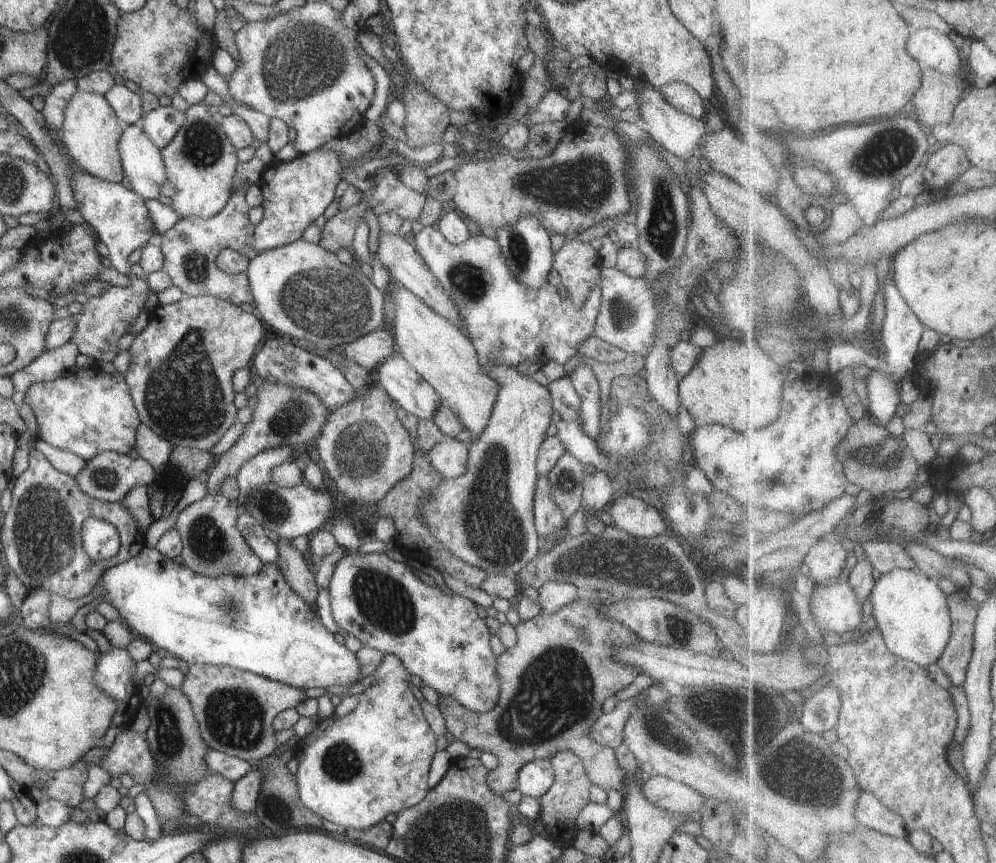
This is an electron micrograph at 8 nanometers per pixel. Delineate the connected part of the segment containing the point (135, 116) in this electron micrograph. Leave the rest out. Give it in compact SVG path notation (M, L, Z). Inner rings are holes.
M121 83L114 85L103 95L123 126L136 125L141 122L143 111L140 94L133 92Z

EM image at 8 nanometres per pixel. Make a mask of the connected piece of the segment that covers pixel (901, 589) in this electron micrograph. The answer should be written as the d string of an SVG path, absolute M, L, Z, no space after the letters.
M894 569L892 572L883 574L879 579L870 600L873 604L873 616L880 622L878 628L884 630L886 642L891 651L898 656L910 658L928 668L938 663L943 657L945 650L951 644L953 633L953 614L949 602L949 594L946 594L937 580L928 576L922 570Z

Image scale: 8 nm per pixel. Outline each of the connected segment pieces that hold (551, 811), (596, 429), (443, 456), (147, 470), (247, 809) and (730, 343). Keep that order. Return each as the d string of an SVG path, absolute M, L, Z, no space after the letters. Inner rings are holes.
M571 750L555 754L551 759L555 772L555 781L550 790L539 798L540 814L539 819L543 822L545 829L551 836L551 840L561 847L571 846L576 836L575 819L578 813L589 804L590 786L592 785L582 759Z
M592 364L580 365L570 376L581 398L579 421L583 431L591 439L600 435L600 386L592 371Z
M452 437L444 438L428 451L432 466L444 479L462 476L466 470L469 447L469 444L458 442Z
M102 451L93 459L86 461L85 467L74 477L78 486L93 499L101 501L122 501L128 491L137 484L149 485L154 482L156 474L149 462L142 457L132 460L128 455L116 451Z
M259 768L251 769L246 776L240 777L233 784L231 805L238 812L250 815L257 807L257 798L263 781L263 774Z
M722 336L716 344L703 349L692 370L679 379L681 405L693 418L695 426L718 423L746 433L774 424L783 409L786 386L786 376L774 360L776 352L773 345L756 336L752 342L742 344Z

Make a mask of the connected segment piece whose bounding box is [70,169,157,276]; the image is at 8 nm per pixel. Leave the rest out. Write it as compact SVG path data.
M76 169L70 177L71 192L74 195L76 209L84 220L97 232L100 241L106 244L110 253L110 264L118 272L132 276L128 256L148 243L156 240L156 232L148 214L146 200L136 191L128 189L120 183L102 180L93 174Z

